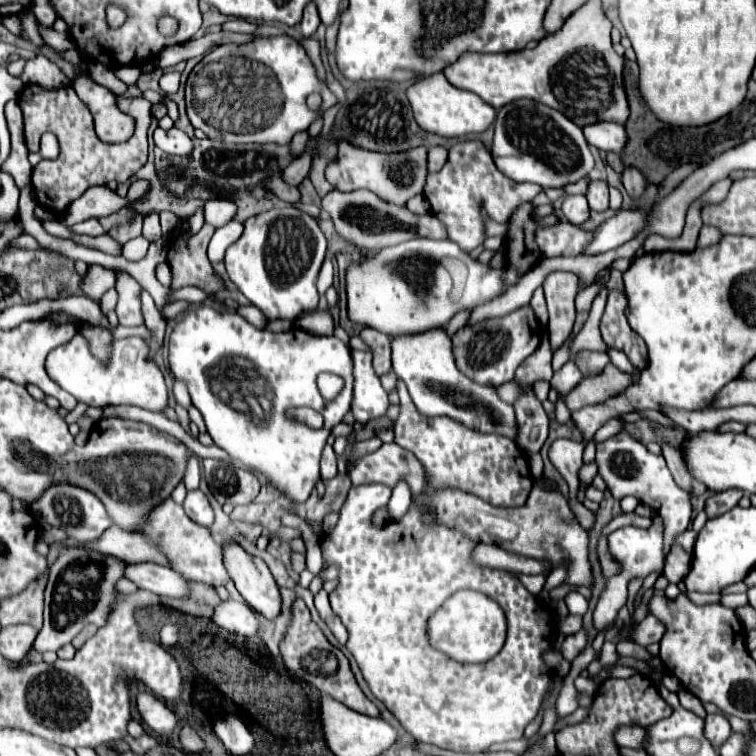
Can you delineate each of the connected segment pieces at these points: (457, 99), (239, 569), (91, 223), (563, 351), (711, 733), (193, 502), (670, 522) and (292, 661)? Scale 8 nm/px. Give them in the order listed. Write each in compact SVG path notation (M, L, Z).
M432 74L430 78L418 78L408 90L408 102L412 106L412 114L416 116L416 122L432 134L440 136L466 136L474 132L484 132L494 120L496 120L496 110L488 106L484 100L480 100L472 92L464 92L454 88L446 76Z
M228 540L222 546L222 554L228 576L242 598L266 618L274 618L280 612L280 592L266 562L248 554L234 540Z
M90 218L90 220L82 222L82 224L70 226L70 230L72 230L74 234L84 234L84 236L102 236L102 234L106 234L104 228L100 226L100 222L98 222L96 218Z
M568 338L568 342L558 350L558 354L554 354L554 360L552 360L554 372L560 370L560 368L570 360L570 346L572 346L572 340L574 340L574 338Z
M708 714L706 716L706 726L704 726L704 736L708 738L708 742L712 744L714 750L718 750L722 746L724 740L728 740L728 736L732 734L730 722L720 716L720 714Z
M190 490L184 500L184 512L188 514L190 520L202 526L212 526L214 522L214 512L210 508L208 498L200 490Z
M616 434L596 446L596 464L598 464L598 474L602 476L610 494L616 500L634 496L664 518L664 554L667 555L676 536L688 528L692 506L690 506L690 494L684 492L674 482L664 456L656 456L648 452L646 446L634 440L630 434Z
M296 598L292 602L290 614L292 614L290 628L288 628L286 636L284 636L284 640L280 642L280 656L284 660L284 666L290 670L290 674L300 678L300 680L306 680L308 684L312 684L322 694L326 692L328 696L340 700L342 704L346 704L348 708L352 708L352 710L356 710L360 714L378 716L378 708L362 694L360 686L356 684L346 656L326 640L322 630L312 620L312 616L310 616L310 612L308 612L302 598Z

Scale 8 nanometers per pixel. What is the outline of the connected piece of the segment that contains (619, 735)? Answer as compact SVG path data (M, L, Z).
M620 726L620 730L616 730L616 744L618 746L642 748L644 738L646 738L646 732L642 726Z

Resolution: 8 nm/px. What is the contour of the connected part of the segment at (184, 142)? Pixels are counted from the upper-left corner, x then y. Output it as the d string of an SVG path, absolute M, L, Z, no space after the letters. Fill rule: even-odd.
M157 127L153 133L155 145L170 154L190 154L193 150L193 141L177 127L164 130Z

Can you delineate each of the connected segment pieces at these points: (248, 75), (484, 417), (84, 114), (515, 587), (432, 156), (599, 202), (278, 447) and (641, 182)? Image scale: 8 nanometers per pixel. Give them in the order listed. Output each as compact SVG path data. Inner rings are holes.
M272 36L254 40L250 44L224 44L214 48L204 56L186 82L186 110L194 128L206 132L208 138L222 138L234 144L278 144L286 146L296 132L308 130L314 122L314 112L308 110L306 98L312 92L320 92L324 98L324 108L334 106L336 98L328 92L326 84L316 78L316 70L304 52L304 48L290 36Z
M426 330L424 334L394 336L392 338L392 366L400 380L406 382L408 392L424 416L448 416L468 428L480 432L496 432L508 438L516 438L514 408L502 402L492 386L480 386L466 378L454 364L452 342L442 330Z
M24 86L18 96L18 104L24 114L24 132L30 152L40 150L40 138L44 132L52 132L58 138L60 154L56 160L40 160L32 170L32 188L36 194L36 204L52 210L64 212L78 196L82 196L90 186L106 186L108 182L126 182L134 176L148 160L148 126L152 118L152 104L144 100L142 120L136 122L134 136L124 144L104 144L92 124L92 114L84 102L76 96L72 88L62 90L44 90L40 86Z
M380 484L352 486L334 532L322 542L324 560L340 566L340 584L334 592L330 592L330 604L348 630L346 648L356 658L372 694L416 740L454 752L484 752L490 744L520 740L524 736L524 728L538 716L542 698L552 680L552 670L542 660L542 654L552 648L552 614L510 572L474 566L470 562L474 544L456 530L452 530L452 536L386 536L386 526L370 526L374 510L386 506L390 494L392 490ZM460 588L472 588L488 594L506 614L506 642L488 662L458 664L428 644L428 618Z
M432 146L432 148L428 150L428 170L430 170L430 172L440 170L440 168L444 166L446 158L448 158L448 150L446 150L444 146Z
M598 180L598 182L590 182L588 184L588 192L586 192L588 204L592 210L606 210L608 208L608 182Z
M196 304L184 312L184 318L176 324L170 336L168 360L174 376L188 384L192 404L200 410L214 444L226 450L232 462L262 474L268 486L282 492L294 504L306 502L320 478L320 456L330 436L330 428L340 424L344 414L350 410L354 382L350 348L336 336L316 336L300 328L274 334L254 328L236 312L220 314L208 304ZM322 372L336 374L344 380L344 388L334 400L324 400L316 386L316 378ZM302 406L312 408L324 416L322 430L314 430L306 424L296 424L296 420L288 418L288 410Z
M628 168L628 170L622 172L622 184L624 184L624 188L628 190L628 194L636 200L636 198L640 198L640 194L644 192L646 180L644 180L644 176L640 174L640 170Z

